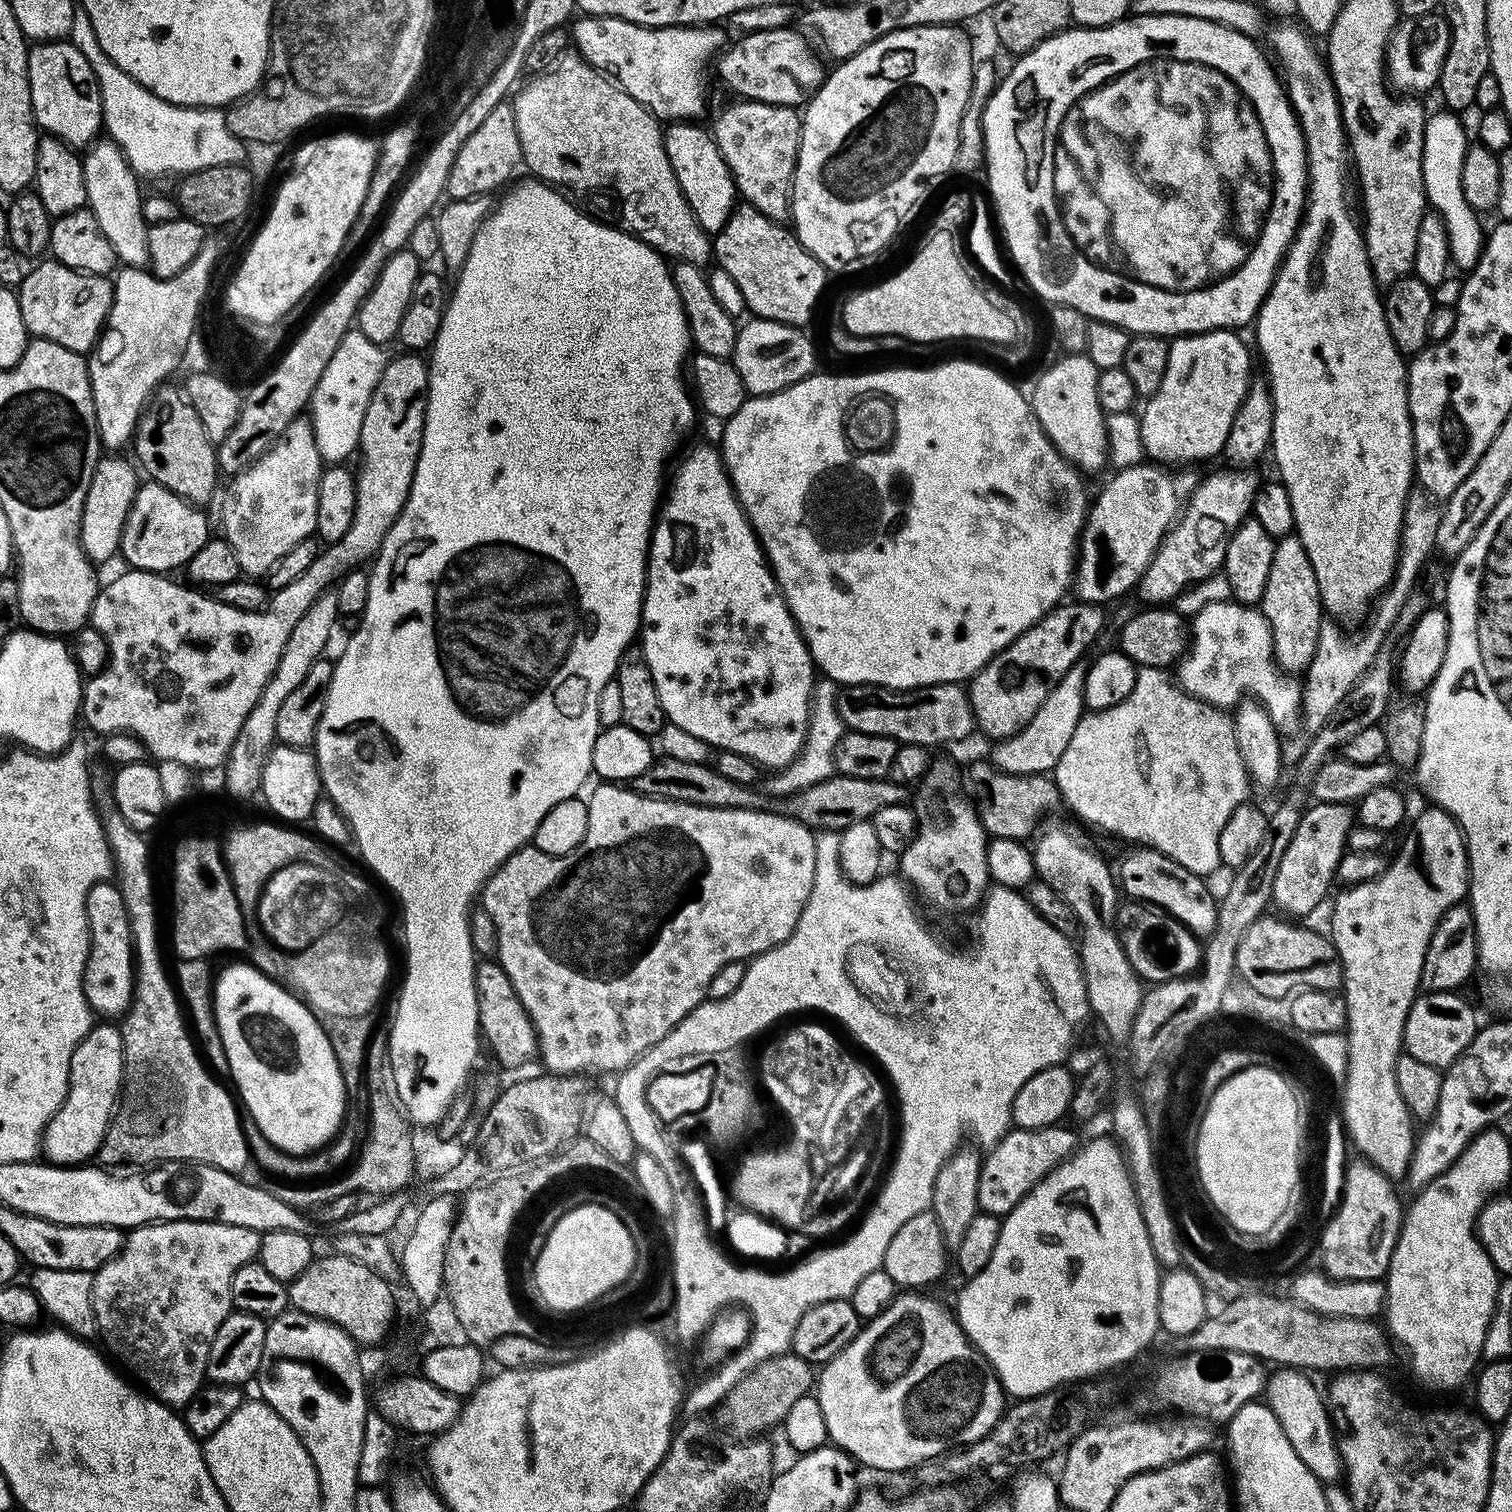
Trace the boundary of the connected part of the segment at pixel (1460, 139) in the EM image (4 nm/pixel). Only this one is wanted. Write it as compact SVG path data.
M1439 110L1424 122L1424 153L1422 154L1422 174L1426 182L1426 194L1431 211L1439 216L1448 235L1448 246L1452 255L1451 263L1463 270L1470 270L1478 262L1484 249L1485 229L1480 229L1481 217L1466 202L1462 194L1462 162L1470 137L1464 133L1464 124L1459 115L1451 110Z

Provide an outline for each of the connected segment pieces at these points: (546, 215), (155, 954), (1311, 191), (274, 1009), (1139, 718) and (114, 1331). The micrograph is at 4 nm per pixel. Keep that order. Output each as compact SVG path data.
M527 178L512 192L505 191L500 201L495 201L494 207L480 223L480 229L474 234L470 250L464 259L464 265L458 270L460 276L456 280L456 289L450 292L448 308L442 318L442 326L438 330L438 338L430 349L428 360L428 405L424 419L424 437L420 447L420 457L416 473L412 479L412 489L408 495L406 506L402 514L394 522L390 534L382 542L380 551L374 557L374 563L368 572L370 578L370 598L366 598L366 606L361 615L361 626L356 633L347 637L348 645L335 661L332 669L332 681L326 698L326 706L322 710L322 718L316 727L314 741L314 755L316 765L320 767L320 783L327 799L333 800L336 808L344 816L348 824L351 839L356 840L360 847L360 856L376 871L376 876L400 899L400 912L404 915L404 952L408 955L408 965L404 968L404 985L400 988L400 997L396 1000L396 1013L392 1016L392 1029L386 1032L388 1042L388 1064L392 1067L392 1085L396 1088L396 1099L403 1108L405 1117L413 1125L439 1125L448 1107L461 1095L464 1083L472 1072L472 1063L476 1060L476 1051L482 1048L480 1015L478 1014L478 998L476 997L476 965L478 957L470 930L472 929L472 914L478 897L484 891L484 883L520 848L525 847L535 837L538 822L558 806L558 802L573 799L576 792L588 776L593 775L592 755L594 742L601 732L598 722L598 694L602 694L602 686L613 680L618 662L624 657L624 651L637 639L640 630L640 615L644 609L644 582L648 578L648 544L652 541L652 530L658 519L658 509L662 504L662 493L666 488L666 472L664 467L672 456L672 451L684 440L684 435L696 424L698 404L686 383L686 361L689 359L690 337L688 334L688 319L682 306L682 298L678 294L676 284L672 281L672 268L669 261L656 252L646 242L630 235L619 226L611 228L608 224L595 224L588 216L583 216L563 191L557 190L543 180Z
M93 771L88 785L96 817L112 852L114 880L130 922L136 986L132 989L132 1005L122 1017L124 1082L98 1160L104 1166L156 1166L161 1162L197 1160L195 1163L200 1166L240 1174L250 1164L250 1153L236 1113L238 1104L233 1093L228 1093L206 1067L190 1035L173 977L169 969L168 972L164 969L160 920L156 917L156 888L152 885L152 860L144 841L147 839L145 833L122 818L118 798L114 798L113 779L111 771Z
M1284 22L1272 36L1272 48L1280 55L1279 67L1288 71L1286 76L1286 91L1296 118L1300 121L1300 129L1304 135L1304 149L1308 152L1308 194L1306 207L1296 230L1292 245L1276 271L1276 280L1268 297L1262 302L1260 311L1254 321L1256 328L1256 344L1260 347L1260 356L1264 359L1264 368L1269 388L1272 389L1272 405L1274 406L1274 430L1272 431L1271 455L1276 455L1276 464L1280 467L1279 483L1286 486L1286 494L1290 494L1290 506L1294 510L1294 532L1300 537L1302 546L1306 546L1306 555L1310 558L1310 566L1314 566L1314 578L1318 578L1320 603L1325 613L1337 621L1360 620L1369 615L1374 601L1391 585L1392 575L1396 573L1396 561L1400 559L1400 531L1404 525L1404 507L1408 501L1408 493L1413 491L1416 474L1416 451L1414 450L1414 434L1412 419L1408 409L1408 364L1405 357L1394 346L1394 338L1390 338L1390 330L1386 326L1384 301L1381 289L1376 287L1376 280L1370 270L1368 255L1364 249L1364 233L1358 223L1358 216L1352 213L1348 205L1348 172L1350 176L1350 152L1344 134L1344 123L1340 117L1340 100L1332 85L1332 75L1328 72L1325 57L1316 53L1312 45L1313 37L1303 27L1295 28L1292 22Z
M251 962L228 964L220 973L218 971L215 973L212 985L212 1013L216 1015L218 1034L222 1038L222 1046L228 1059L230 1080L236 1083L237 1089L235 1088L235 1091L238 1093L239 1103L251 1114L254 1122L258 1122L258 1130L262 1130L264 1137L275 1148L280 1148L295 1156L315 1154L325 1144L331 1144L336 1139L336 1134L340 1131L346 1115L346 1095L344 1096L346 1085L342 1082L342 1074L338 1070L338 1058L334 1058L331 1035L327 1031L324 1033L323 1026L319 1024L321 1021L318 1019L317 1013L313 1012L295 992L289 992L279 980L262 974Z
M1140 668L1136 673L1134 690L1125 700L1118 702L1118 706L1085 711L1078 727L1074 729L1074 738L1070 738L1070 746L1066 746L1066 754L1062 754L1058 766L1054 769L1054 779L1060 791L1061 801L1065 805L1069 804L1086 823L1093 824L1112 836L1133 840L1133 845L1164 852L1174 862L1186 866L1186 870L1190 870L1195 876L1205 878L1211 877L1211 872L1221 867L1218 834L1222 834L1222 826L1226 826L1230 814L1234 814L1234 810L1238 810L1238 806L1249 799L1248 788L1250 789L1248 771L1242 762L1238 742L1234 738L1232 716L1223 708L1215 708L1213 704L1208 704L1197 696L1191 696L1163 668Z
M162 1220L155 1224L143 1224L131 1229L124 1237L124 1245L120 1247L120 1252L106 1266L102 1266L90 1280L92 1291L92 1305L94 1306L94 1318L98 1329L99 1339L104 1339L104 1344L137 1376L135 1379L151 1395L163 1404L168 1405L173 1410L182 1410L198 1394L198 1390L203 1388L208 1374L208 1355L210 1346L218 1334L218 1326L234 1310L232 1299L230 1298L230 1282L234 1282L234 1274L242 1270L242 1266L253 1263L257 1259L260 1251L261 1233L254 1230L246 1230L246 1226L226 1226L222 1222L202 1222L201 1220Z

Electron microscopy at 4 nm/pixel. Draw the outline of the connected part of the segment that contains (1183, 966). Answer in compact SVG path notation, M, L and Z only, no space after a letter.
M1121 903L1115 909L1114 927L1120 936L1120 944L1124 947L1124 953L1130 962L1130 966L1136 971L1141 981L1151 982L1152 984L1164 984L1168 980L1179 980L1183 977L1191 976L1199 969L1202 963L1202 944L1189 928L1169 918L1163 911L1153 910L1143 903L1124 903Z

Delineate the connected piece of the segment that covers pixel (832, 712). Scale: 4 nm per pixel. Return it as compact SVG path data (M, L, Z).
M820 678L812 690L812 713L808 716L808 733L804 739L804 748L797 754L793 764L789 764L772 780L771 791L791 794L818 782L828 780L836 772L836 749L846 731L844 719L838 711L838 685L836 681Z

